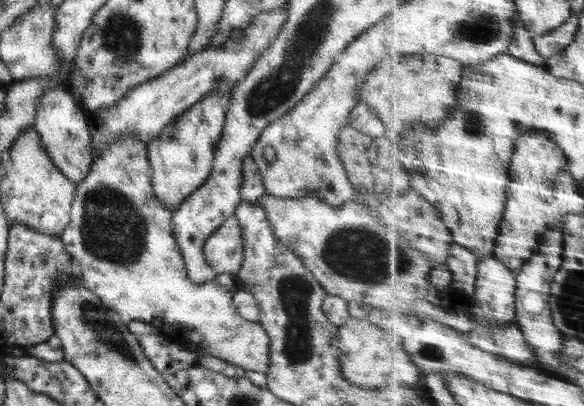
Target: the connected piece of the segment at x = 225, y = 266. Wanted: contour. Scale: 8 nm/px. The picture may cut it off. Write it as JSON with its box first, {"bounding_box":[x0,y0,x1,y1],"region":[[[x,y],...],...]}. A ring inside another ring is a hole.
{"bounding_box":[203,215,243,274],"region":[[[234,215],[227,217],[203,243],[203,256],[215,274],[235,274],[242,265],[243,238]]]}

